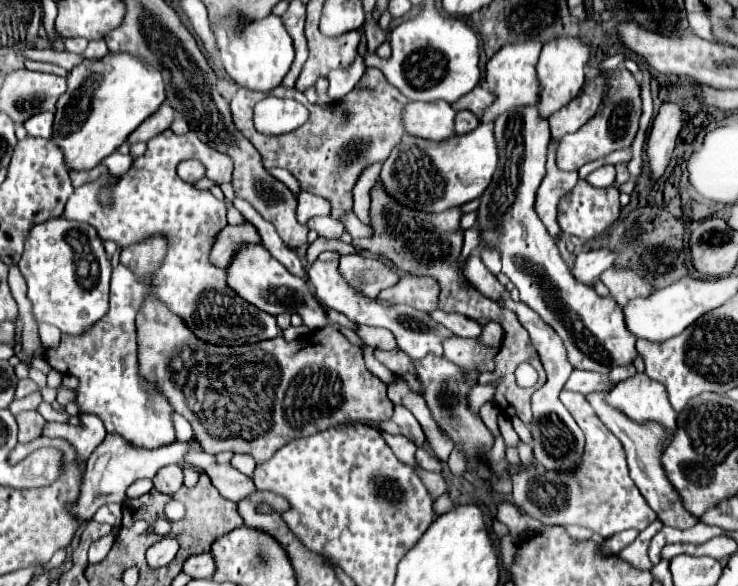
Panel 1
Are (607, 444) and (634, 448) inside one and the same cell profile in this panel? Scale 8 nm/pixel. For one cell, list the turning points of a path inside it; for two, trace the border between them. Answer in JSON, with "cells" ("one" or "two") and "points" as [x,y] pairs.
{"cells":"two","points":[[586,395],[587,402],[591,404],[601,422],[621,442],[626,454],[630,477],[647,502]]}

